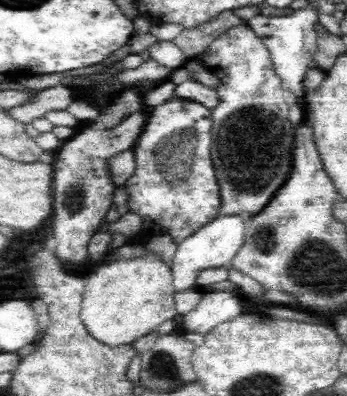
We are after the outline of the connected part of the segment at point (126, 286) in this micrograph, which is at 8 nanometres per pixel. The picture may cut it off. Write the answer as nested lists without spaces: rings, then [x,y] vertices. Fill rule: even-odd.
[[[144,250],[142,256],[130,256],[130,258],[112,258],[110,262],[100,265],[96,271],[85,276],[83,300],[80,316],[88,327],[88,331],[94,338],[109,345],[131,344],[136,339],[147,334],[152,334],[167,320],[177,315],[174,295],[176,289],[173,285],[172,267],[164,260],[162,254]]]

